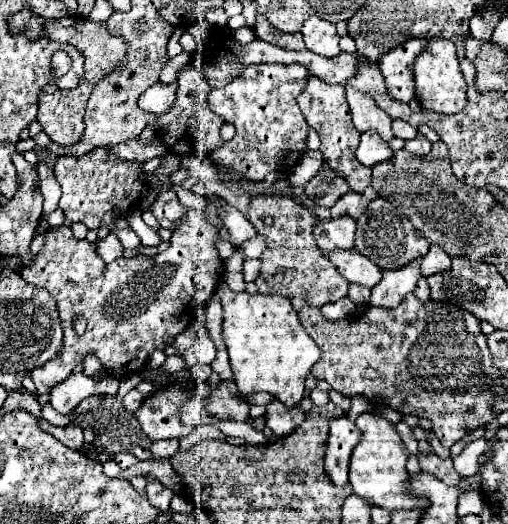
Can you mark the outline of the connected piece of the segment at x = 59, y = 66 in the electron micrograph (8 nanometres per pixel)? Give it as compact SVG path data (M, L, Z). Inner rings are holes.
M57 52L57 54L53 56L55 76L63 76L63 74L69 70L69 66L71 66L71 60L69 60L69 56L67 56L65 52Z

